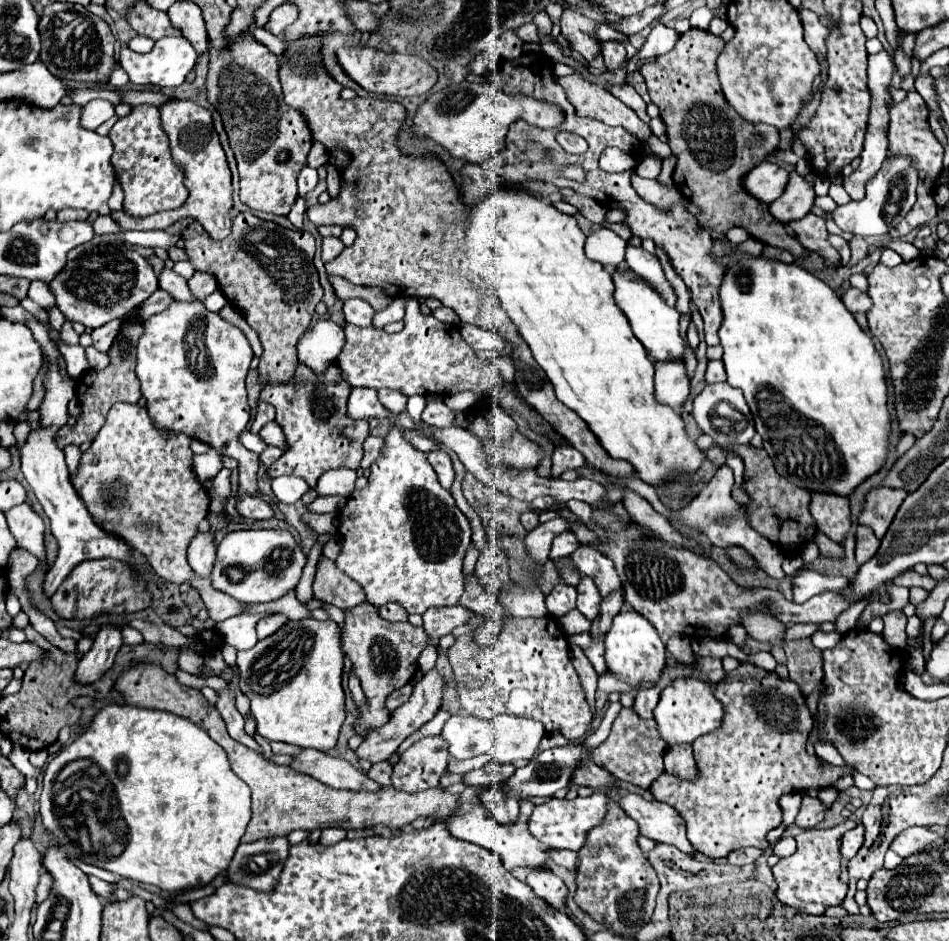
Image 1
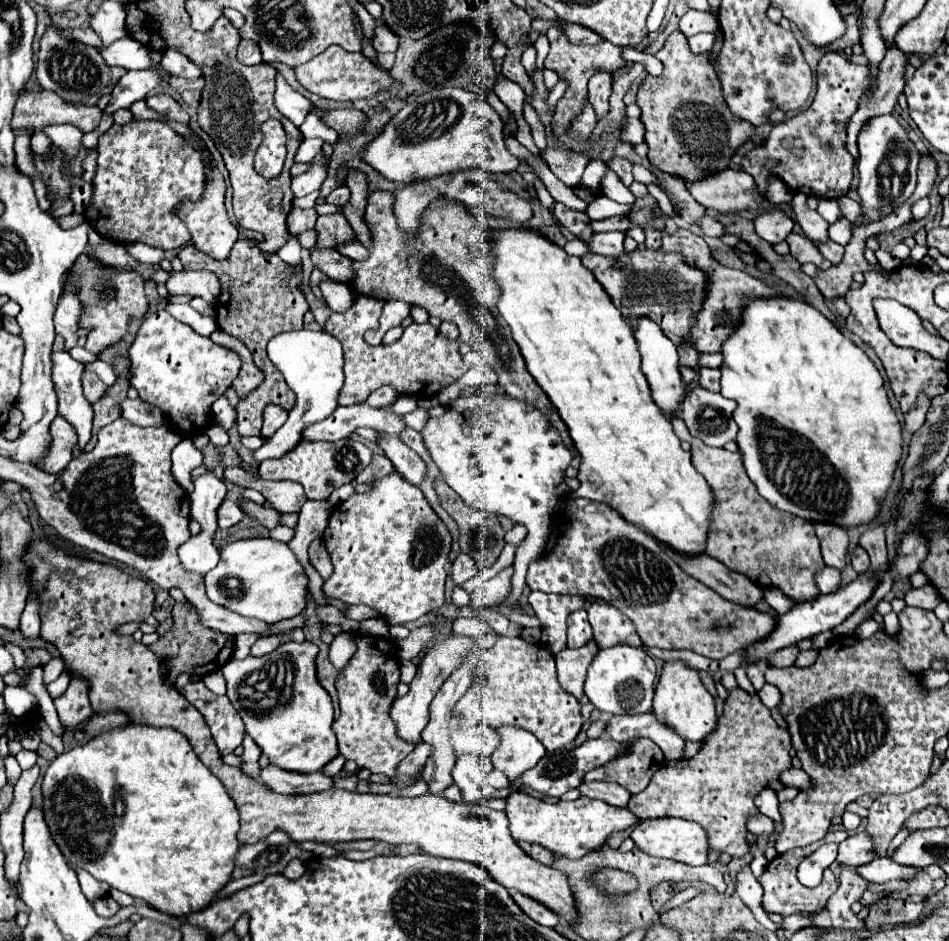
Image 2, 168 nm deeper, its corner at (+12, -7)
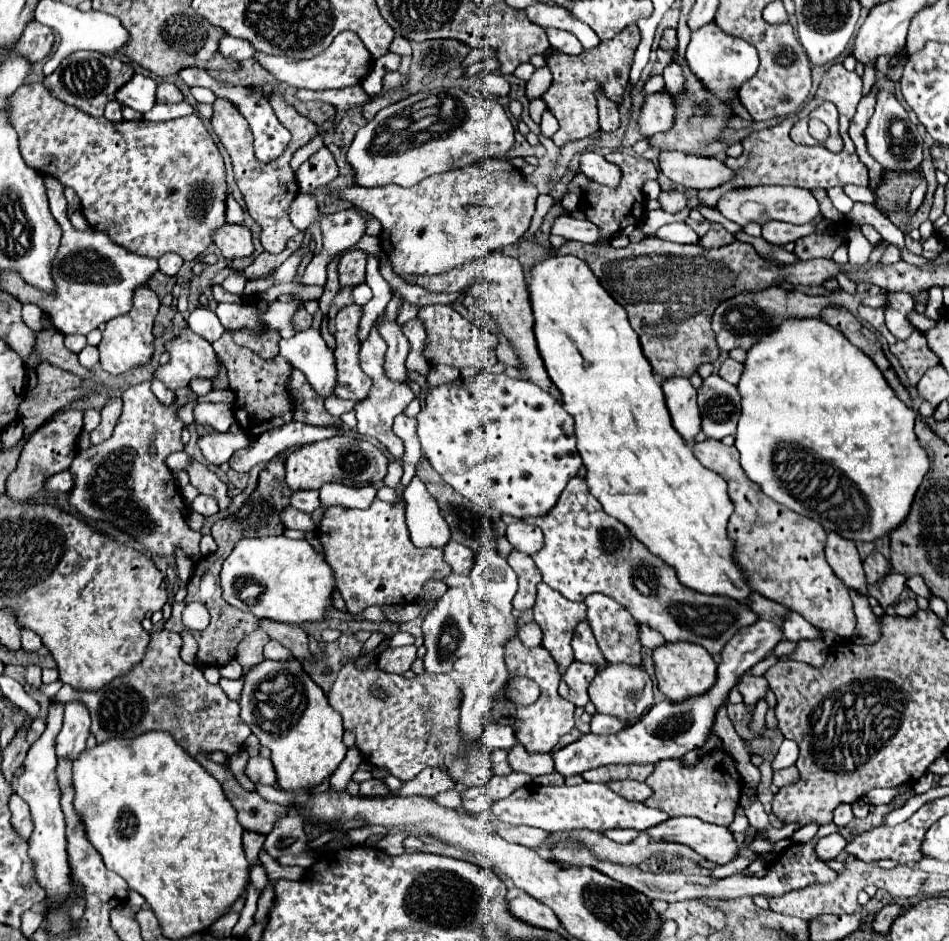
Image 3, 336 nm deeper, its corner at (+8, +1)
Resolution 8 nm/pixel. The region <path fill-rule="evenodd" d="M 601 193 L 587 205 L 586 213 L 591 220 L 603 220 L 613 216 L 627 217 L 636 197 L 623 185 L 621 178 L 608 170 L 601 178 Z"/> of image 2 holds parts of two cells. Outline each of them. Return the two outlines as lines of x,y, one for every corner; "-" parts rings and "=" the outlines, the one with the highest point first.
608,170
604,174
603,178
601,178
600,186
602,194
619,204
631,205
631,203
633,204
636,201
636,197
631,192
631,189
623,185
621,178
612,170
=
600,193
598,197
587,205
586,213
591,220
603,220
613,216
627,217
630,215
631,205
619,204
606,195

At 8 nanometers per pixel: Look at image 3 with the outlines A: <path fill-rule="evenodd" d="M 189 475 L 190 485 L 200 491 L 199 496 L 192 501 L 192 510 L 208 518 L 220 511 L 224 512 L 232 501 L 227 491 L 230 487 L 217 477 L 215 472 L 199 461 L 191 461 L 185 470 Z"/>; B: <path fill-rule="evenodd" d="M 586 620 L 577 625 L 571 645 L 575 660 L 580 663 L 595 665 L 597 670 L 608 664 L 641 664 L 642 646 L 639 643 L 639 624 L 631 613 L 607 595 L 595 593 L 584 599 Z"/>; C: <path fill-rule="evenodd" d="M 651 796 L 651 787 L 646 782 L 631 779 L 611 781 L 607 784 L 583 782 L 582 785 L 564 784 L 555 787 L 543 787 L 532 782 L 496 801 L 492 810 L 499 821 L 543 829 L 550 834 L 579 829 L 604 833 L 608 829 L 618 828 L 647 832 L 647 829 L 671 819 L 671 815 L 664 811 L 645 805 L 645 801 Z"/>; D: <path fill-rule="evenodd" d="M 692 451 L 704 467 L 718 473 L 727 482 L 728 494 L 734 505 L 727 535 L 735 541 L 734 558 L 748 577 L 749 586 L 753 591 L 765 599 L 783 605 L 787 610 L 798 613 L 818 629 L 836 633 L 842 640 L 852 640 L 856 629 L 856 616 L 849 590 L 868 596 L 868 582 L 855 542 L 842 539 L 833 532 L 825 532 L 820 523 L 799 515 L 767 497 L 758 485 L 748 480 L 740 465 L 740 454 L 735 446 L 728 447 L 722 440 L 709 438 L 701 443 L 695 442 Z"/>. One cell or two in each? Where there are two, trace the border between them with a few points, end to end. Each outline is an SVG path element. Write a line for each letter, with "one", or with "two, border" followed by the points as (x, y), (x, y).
A: two, border (200, 494), (212, 496), (218, 502), (220, 510)
B: two, border (586, 619), (598, 649), (608, 663)
C: two, border (607, 784), (609, 788), (627, 800), (644, 802)
D: two, border (828, 532), (824, 547), (826, 562), (834, 574), (849, 589)

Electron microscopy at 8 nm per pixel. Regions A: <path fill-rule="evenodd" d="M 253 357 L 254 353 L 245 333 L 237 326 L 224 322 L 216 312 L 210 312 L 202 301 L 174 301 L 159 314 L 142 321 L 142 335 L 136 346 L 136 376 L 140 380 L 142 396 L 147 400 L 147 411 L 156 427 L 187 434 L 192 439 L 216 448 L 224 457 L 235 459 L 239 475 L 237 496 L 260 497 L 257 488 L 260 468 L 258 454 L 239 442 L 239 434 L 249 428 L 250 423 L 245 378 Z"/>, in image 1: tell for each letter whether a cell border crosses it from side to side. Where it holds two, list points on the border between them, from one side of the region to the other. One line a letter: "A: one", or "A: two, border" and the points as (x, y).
A: one

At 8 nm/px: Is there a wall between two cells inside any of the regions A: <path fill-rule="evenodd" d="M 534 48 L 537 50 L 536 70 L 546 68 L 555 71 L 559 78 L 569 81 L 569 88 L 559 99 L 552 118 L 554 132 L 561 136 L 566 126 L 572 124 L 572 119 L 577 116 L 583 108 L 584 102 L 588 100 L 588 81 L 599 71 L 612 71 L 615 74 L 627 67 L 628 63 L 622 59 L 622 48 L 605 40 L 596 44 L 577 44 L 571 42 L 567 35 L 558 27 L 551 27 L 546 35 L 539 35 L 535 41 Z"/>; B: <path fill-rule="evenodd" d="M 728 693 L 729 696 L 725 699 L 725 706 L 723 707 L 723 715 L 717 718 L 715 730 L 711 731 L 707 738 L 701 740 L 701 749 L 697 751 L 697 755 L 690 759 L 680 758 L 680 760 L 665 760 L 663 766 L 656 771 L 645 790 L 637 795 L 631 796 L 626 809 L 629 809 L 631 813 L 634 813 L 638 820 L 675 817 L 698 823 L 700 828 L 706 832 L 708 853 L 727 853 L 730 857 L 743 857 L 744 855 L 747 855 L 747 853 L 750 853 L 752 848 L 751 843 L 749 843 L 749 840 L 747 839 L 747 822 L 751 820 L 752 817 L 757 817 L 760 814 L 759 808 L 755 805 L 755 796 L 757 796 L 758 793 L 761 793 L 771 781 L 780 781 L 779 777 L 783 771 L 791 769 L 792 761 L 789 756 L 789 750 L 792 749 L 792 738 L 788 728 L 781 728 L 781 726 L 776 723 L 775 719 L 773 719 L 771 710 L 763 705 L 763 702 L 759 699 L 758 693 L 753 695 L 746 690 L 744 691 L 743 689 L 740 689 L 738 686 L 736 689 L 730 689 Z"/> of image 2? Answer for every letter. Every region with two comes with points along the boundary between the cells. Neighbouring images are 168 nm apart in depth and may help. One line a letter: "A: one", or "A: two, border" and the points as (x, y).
A: two, border (546, 35), (549, 50), (544, 58), (544, 67)
B: one

